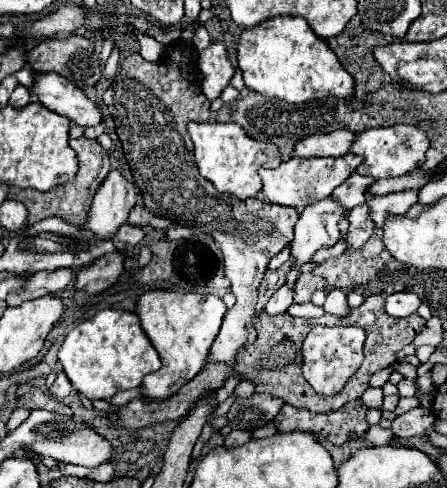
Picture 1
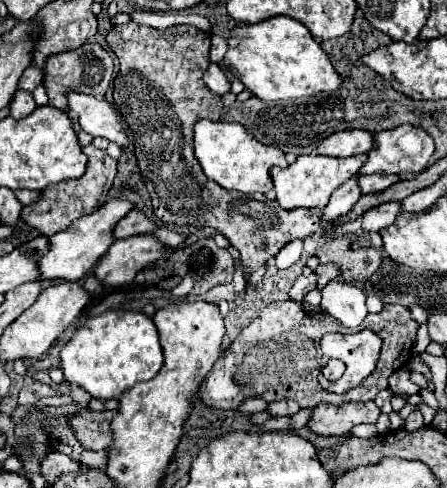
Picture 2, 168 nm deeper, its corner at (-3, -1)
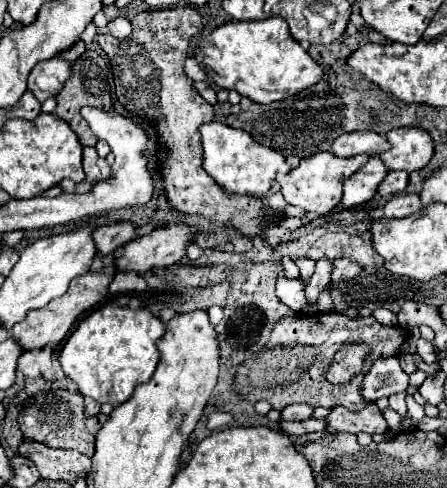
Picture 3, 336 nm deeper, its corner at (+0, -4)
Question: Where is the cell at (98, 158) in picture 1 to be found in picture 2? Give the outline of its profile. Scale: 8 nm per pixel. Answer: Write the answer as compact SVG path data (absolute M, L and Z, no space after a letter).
M93 144L83 146L81 150L89 158L87 170L85 170L85 174L81 178L77 178L77 180L63 180L59 184L53 184L53 186L45 188L41 192L41 198L37 202L23 206L21 220L25 224L37 228L45 236L53 236L55 232L67 230L73 220L77 220L79 216L95 212L107 200L107 192L109 192L109 188L113 184L113 178L115 178L115 172L117 172L117 160L113 160L105 150L99 150Z

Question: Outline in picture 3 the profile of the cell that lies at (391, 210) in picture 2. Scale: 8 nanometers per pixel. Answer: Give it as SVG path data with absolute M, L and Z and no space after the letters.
M402 193L392 197L386 205L384 205L384 217L388 219L400 219L400 217L408 217L412 213L422 211L422 203L420 203L420 195L418 193Z

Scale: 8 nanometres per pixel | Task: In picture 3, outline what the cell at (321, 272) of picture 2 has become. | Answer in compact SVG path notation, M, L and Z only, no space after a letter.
M336 259L334 271L332 271L332 281L340 283L340 281L346 281L346 279L354 279L360 271L362 271L362 267L358 263L348 261L348 259Z

